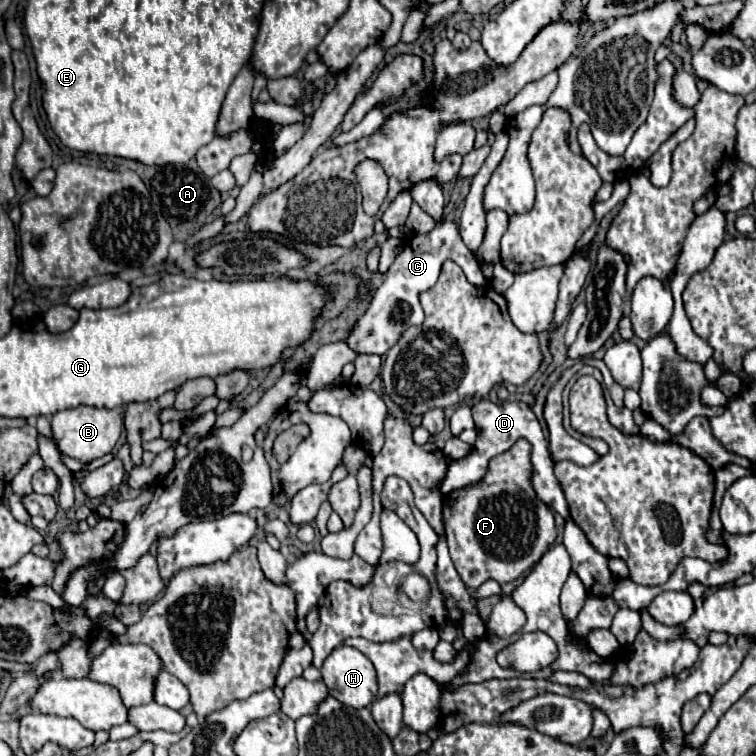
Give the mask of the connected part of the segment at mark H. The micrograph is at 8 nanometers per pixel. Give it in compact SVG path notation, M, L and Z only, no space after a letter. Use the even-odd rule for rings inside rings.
M350 646L336 648L336 652L332 652L328 660L324 660L320 670L322 670L322 680L328 686L328 694L340 700L344 706L360 710L378 698L378 678L376 678L374 664L356 648Z

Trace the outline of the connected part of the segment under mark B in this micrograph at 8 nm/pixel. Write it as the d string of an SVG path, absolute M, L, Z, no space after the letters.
M78 406L78 408L56 412L52 416L52 432L54 432L54 440L60 452L64 452L70 458L82 460L82 462L92 462L96 458L102 458L116 446L124 430L122 422L124 418L118 408L106 410L106 408L94 408L94 406Z

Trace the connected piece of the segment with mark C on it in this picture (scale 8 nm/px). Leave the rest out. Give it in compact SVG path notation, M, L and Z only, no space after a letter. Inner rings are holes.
M442 220L436 228L428 234L414 234L396 256L394 264L390 266L384 284L374 292L372 304L362 318L358 318L356 326L350 330L346 342L360 354L386 354L388 348L400 338L404 328L412 324L422 324L424 312L420 306L420 294L430 290L440 274L440 266L444 260L454 260L466 274L468 282L474 286L486 286L488 280L482 274L480 262L472 250L466 248L462 242L458 224L452 220Z

